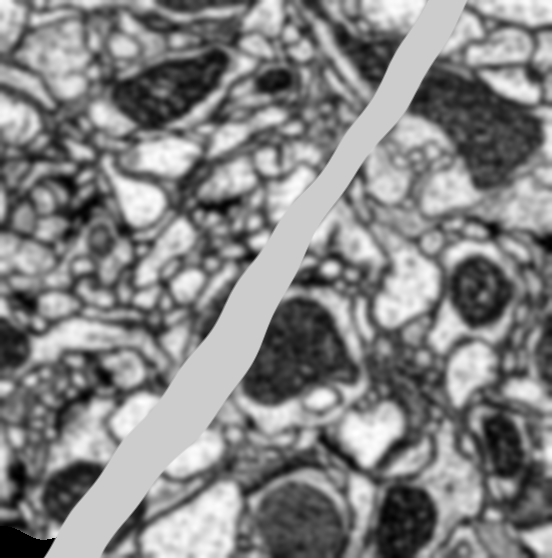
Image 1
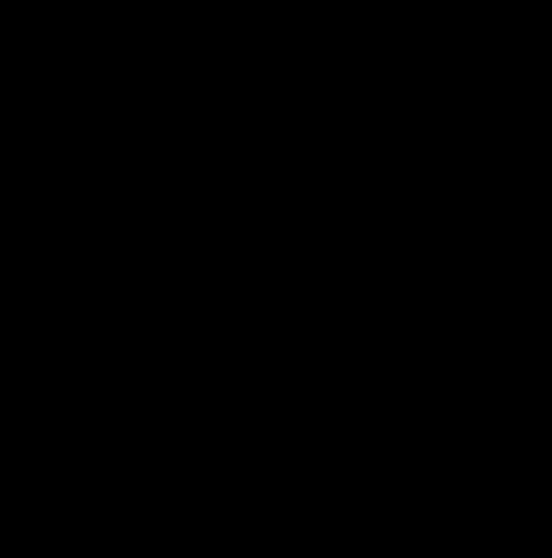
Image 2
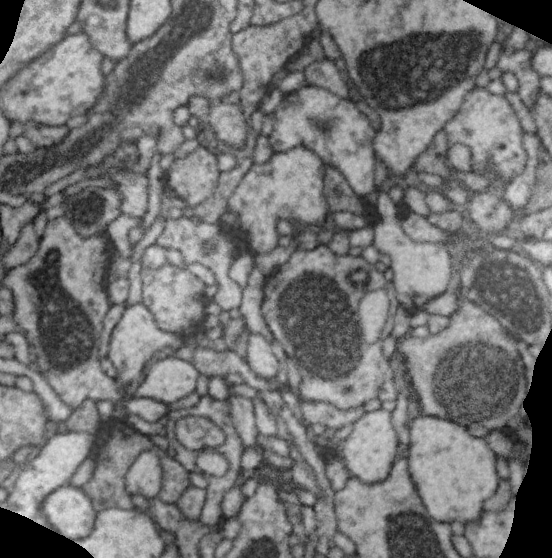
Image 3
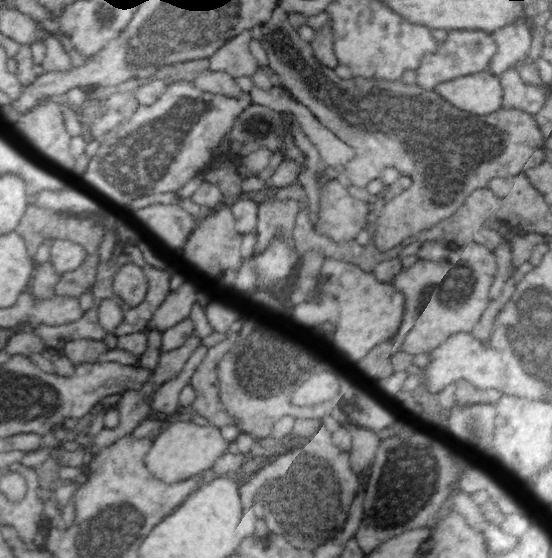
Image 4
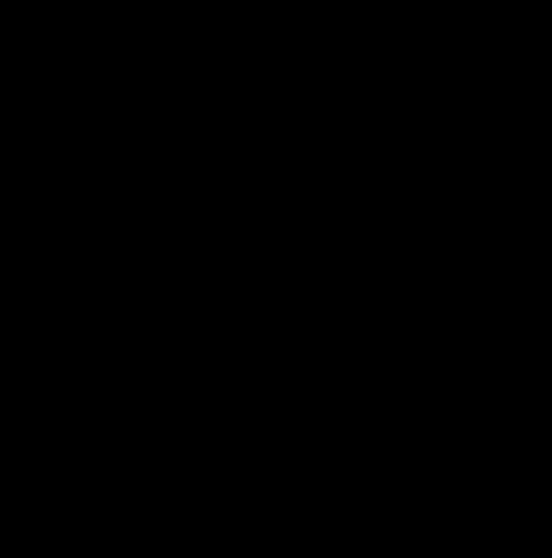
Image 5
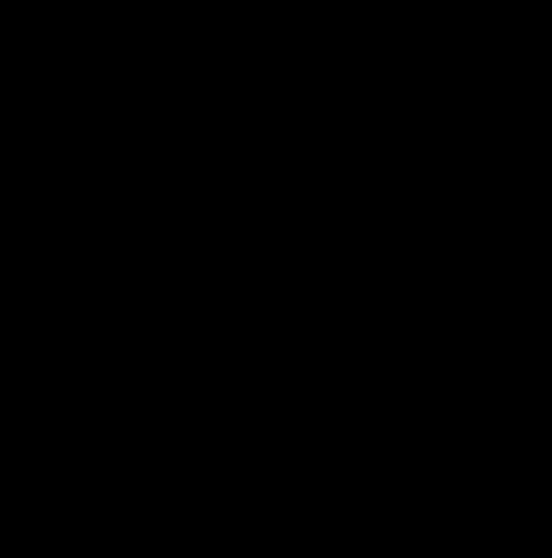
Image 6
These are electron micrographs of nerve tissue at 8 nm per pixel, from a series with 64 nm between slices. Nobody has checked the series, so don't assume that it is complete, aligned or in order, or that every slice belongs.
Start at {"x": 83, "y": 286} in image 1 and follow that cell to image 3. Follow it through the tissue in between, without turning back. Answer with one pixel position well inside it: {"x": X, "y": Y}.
{"x": 250, "y": 460}

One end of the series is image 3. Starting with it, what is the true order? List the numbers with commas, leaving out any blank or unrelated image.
3, 4, 1

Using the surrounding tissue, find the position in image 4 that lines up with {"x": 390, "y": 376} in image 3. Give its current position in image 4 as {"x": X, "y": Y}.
{"x": 262, "y": 434}

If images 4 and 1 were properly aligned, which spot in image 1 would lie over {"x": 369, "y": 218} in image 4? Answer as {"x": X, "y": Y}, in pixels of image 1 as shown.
{"x": 413, "y": 187}

